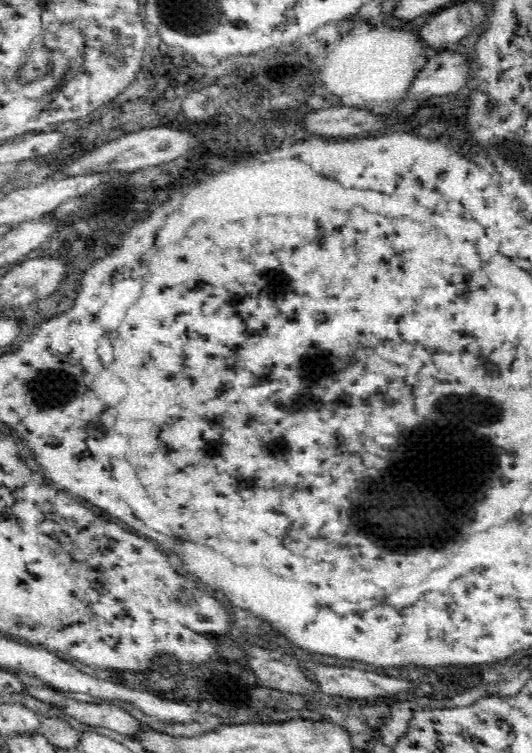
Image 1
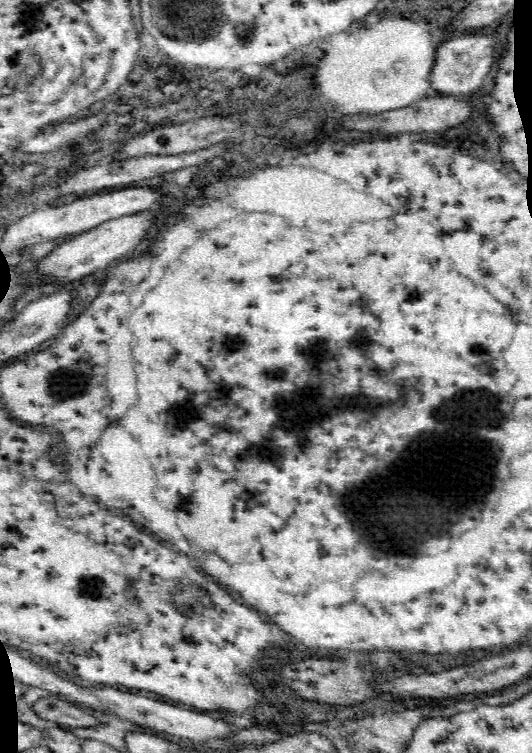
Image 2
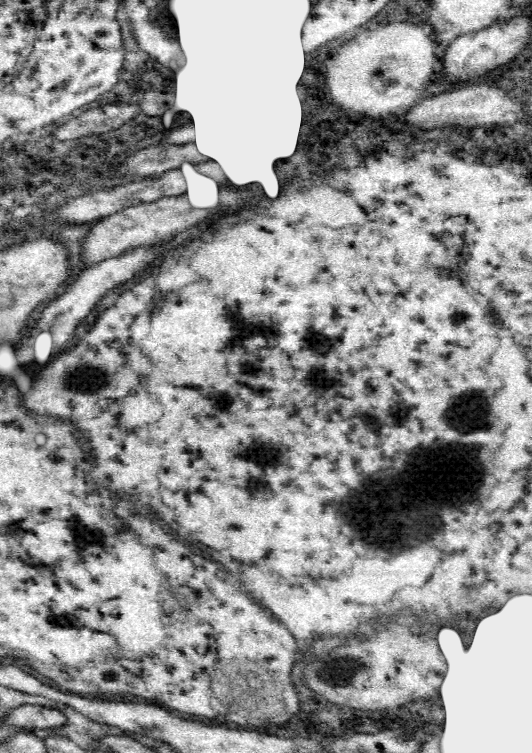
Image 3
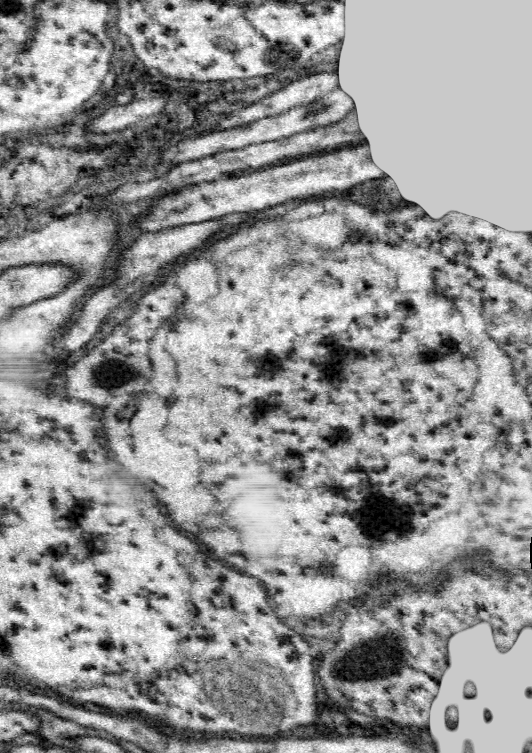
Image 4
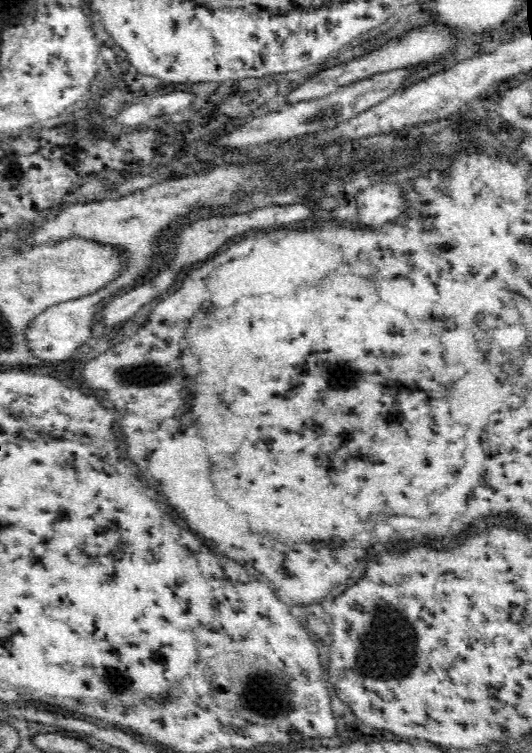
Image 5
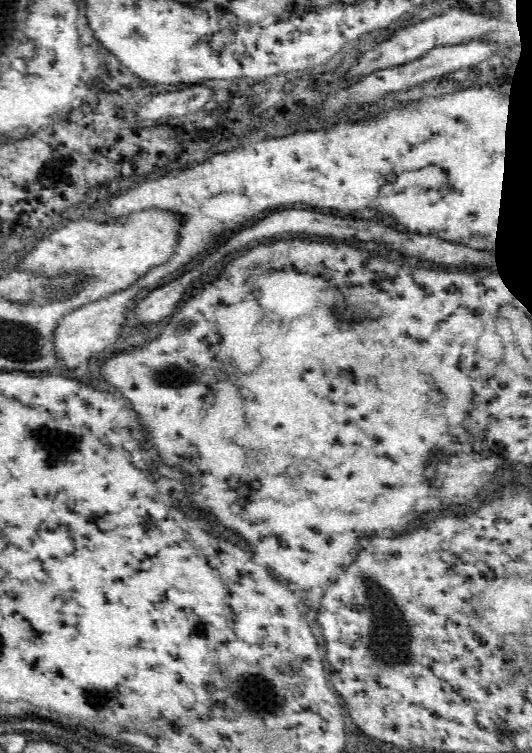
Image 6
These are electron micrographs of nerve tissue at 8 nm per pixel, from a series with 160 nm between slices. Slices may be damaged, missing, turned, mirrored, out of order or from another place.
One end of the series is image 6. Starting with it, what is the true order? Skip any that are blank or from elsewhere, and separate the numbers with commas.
6, 5, 4, 3, 2, 1

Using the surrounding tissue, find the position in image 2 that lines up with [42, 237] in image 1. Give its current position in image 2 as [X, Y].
[42, 237]

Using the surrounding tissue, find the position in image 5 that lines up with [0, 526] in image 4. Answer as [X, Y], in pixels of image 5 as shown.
[0, 526]

